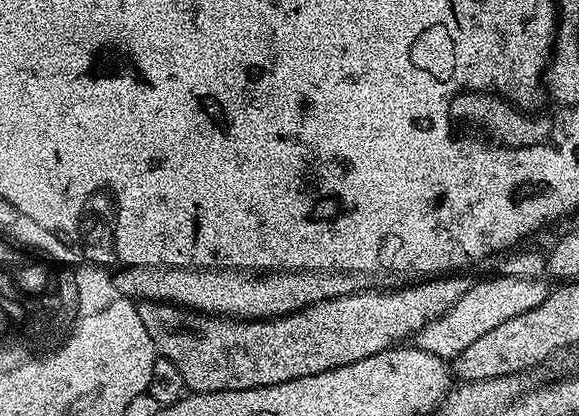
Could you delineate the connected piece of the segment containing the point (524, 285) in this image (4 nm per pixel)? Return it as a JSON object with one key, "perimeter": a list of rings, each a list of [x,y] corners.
{"perimeter":[[[521,252],[504,264],[499,275],[470,285],[466,294],[441,319],[427,323],[416,332],[413,337],[414,347],[446,360],[454,360],[480,336],[484,336],[505,320],[539,306],[550,291],[546,257],[537,252]]]}

